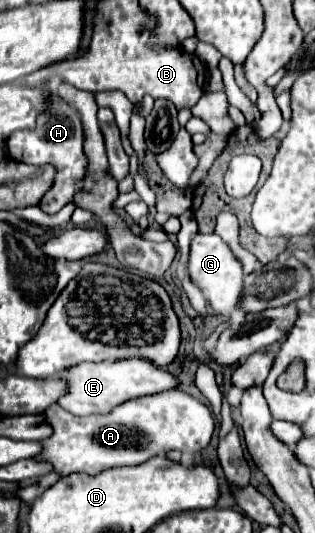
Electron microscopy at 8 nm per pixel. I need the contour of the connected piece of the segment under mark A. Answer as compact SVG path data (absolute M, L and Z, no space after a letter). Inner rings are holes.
M182 390L136 398L134 402L116 406L110 414L82 416L82 420L62 406L50 406L44 414L50 418L54 434L50 440L42 442L44 452L36 458L52 462L54 470L62 476L72 472L98 474L98 470L112 466L138 466L154 454L168 450L180 450L181 464L191 466L195 464L195 454L210 444L216 426L210 408Z

